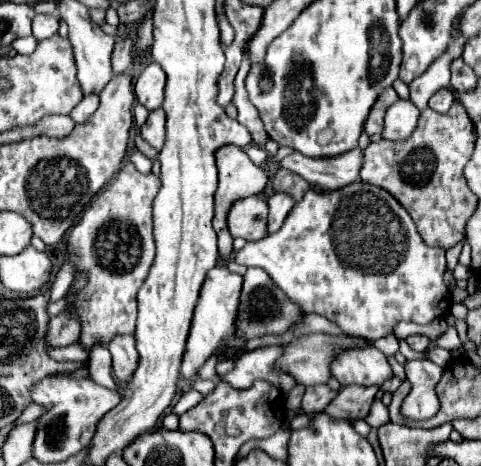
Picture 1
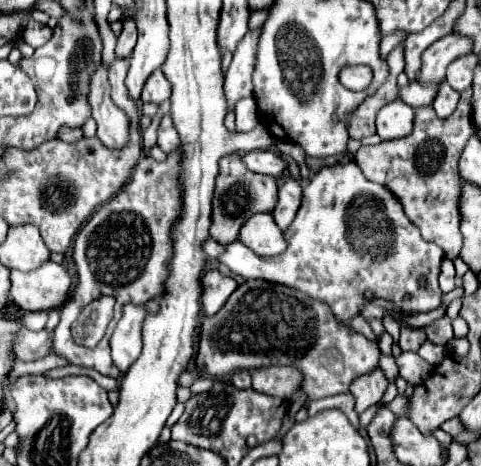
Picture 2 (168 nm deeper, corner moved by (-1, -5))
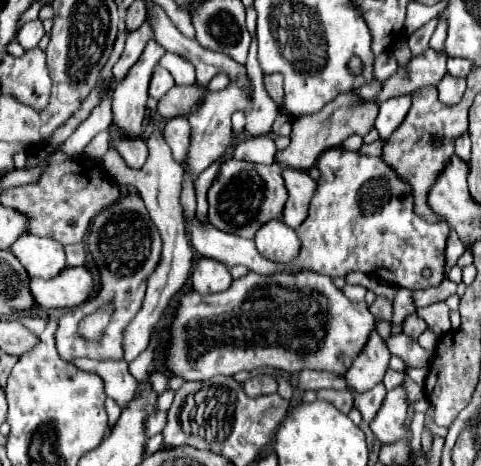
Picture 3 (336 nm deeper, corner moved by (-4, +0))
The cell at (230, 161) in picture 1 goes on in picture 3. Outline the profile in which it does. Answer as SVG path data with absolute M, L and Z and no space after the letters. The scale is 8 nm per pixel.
M226 160L218 178L208 190L208 220L214 228L242 238L254 238L256 230L268 220L280 218L286 204L286 188L280 164L246 164L242 160Z

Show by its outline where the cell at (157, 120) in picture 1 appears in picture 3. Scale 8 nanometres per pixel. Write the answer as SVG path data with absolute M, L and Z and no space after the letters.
M176 116L176 118L166 120L164 140L168 140L168 146L174 154L174 158L178 162L182 162L184 156L186 156L188 144L190 144L190 124L188 124L188 120L184 116Z

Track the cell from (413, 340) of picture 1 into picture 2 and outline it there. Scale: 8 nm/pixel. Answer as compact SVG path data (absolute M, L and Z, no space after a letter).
M401 327L401 339L399 339L399 347L401 347L403 351L417 351L425 339L427 339L427 337L425 337L425 331L423 331L423 329Z

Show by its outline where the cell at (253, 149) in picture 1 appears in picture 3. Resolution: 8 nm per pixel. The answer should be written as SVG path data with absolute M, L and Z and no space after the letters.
M258 136L250 138L234 148L234 158L246 160L246 162L256 162L256 164L272 164L274 162L274 152L270 152L270 138L268 136Z

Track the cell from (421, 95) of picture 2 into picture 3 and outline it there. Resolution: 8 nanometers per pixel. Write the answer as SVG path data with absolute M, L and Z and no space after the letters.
M375 79L371 83L361 86L358 90L353 90L352 93L358 94L358 96L362 96L364 99L372 100L377 96L381 87L382 83Z

